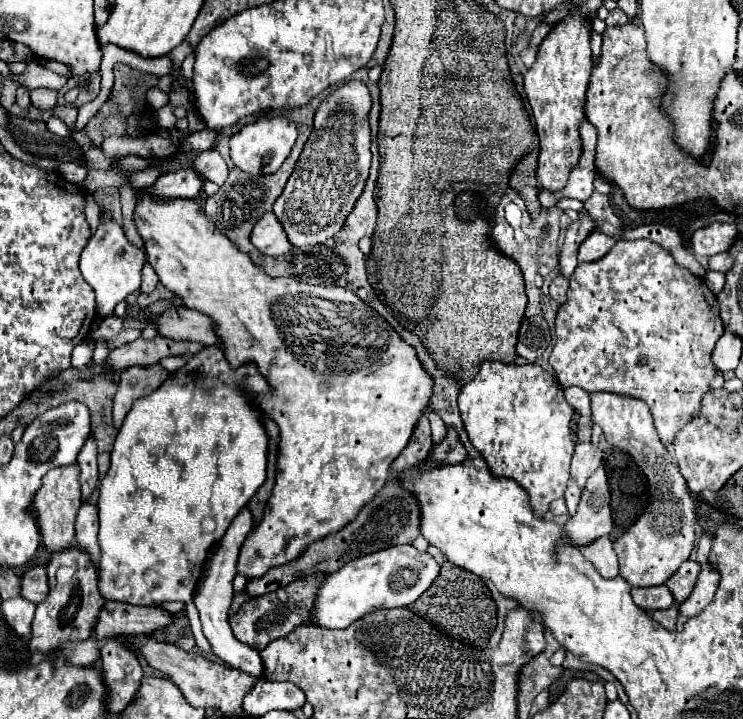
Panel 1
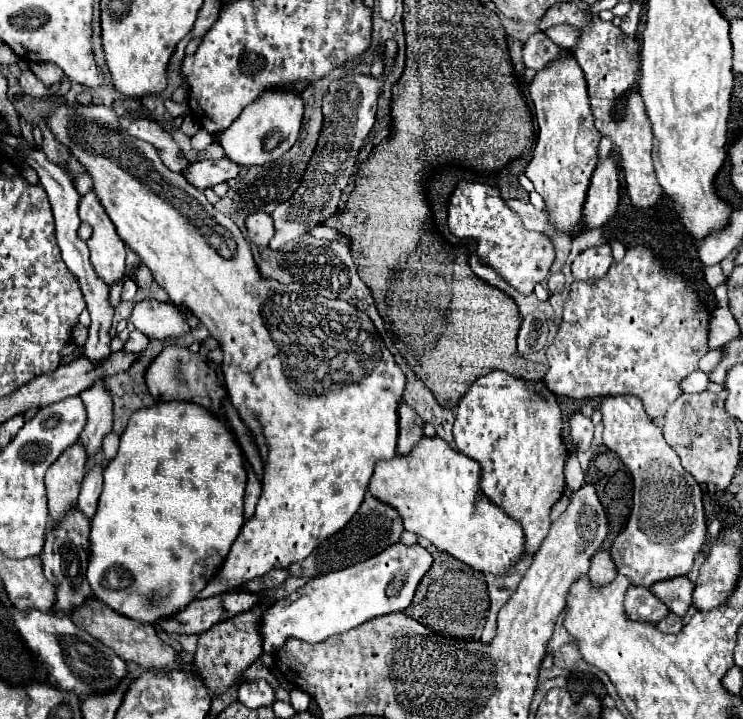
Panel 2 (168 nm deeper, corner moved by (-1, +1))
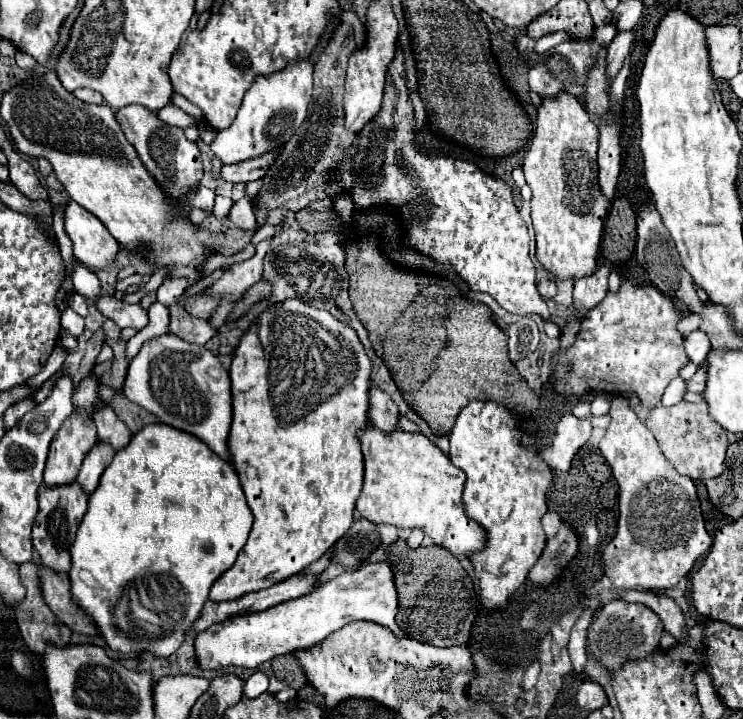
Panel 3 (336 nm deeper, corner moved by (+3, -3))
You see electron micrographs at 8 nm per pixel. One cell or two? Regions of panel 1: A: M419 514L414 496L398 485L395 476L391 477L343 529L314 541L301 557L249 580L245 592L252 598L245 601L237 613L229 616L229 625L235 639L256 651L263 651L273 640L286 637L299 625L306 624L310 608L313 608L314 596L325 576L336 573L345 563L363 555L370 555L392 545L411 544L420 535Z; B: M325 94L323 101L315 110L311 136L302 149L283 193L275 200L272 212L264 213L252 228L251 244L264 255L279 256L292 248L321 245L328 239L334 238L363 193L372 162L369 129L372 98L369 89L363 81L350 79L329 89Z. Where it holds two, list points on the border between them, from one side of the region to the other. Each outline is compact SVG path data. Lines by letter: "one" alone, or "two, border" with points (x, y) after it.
A: two, border (324, 576), (321, 573), (308, 574), (274, 591), (252, 597)
B: two, border (272, 211), (280, 222), (285, 237), (292, 247)

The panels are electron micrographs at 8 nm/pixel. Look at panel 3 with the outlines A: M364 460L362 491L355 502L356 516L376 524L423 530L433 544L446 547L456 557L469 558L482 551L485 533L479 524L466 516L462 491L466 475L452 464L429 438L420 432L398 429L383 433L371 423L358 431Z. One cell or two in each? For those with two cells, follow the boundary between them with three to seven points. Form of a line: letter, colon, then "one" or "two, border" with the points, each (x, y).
A: one

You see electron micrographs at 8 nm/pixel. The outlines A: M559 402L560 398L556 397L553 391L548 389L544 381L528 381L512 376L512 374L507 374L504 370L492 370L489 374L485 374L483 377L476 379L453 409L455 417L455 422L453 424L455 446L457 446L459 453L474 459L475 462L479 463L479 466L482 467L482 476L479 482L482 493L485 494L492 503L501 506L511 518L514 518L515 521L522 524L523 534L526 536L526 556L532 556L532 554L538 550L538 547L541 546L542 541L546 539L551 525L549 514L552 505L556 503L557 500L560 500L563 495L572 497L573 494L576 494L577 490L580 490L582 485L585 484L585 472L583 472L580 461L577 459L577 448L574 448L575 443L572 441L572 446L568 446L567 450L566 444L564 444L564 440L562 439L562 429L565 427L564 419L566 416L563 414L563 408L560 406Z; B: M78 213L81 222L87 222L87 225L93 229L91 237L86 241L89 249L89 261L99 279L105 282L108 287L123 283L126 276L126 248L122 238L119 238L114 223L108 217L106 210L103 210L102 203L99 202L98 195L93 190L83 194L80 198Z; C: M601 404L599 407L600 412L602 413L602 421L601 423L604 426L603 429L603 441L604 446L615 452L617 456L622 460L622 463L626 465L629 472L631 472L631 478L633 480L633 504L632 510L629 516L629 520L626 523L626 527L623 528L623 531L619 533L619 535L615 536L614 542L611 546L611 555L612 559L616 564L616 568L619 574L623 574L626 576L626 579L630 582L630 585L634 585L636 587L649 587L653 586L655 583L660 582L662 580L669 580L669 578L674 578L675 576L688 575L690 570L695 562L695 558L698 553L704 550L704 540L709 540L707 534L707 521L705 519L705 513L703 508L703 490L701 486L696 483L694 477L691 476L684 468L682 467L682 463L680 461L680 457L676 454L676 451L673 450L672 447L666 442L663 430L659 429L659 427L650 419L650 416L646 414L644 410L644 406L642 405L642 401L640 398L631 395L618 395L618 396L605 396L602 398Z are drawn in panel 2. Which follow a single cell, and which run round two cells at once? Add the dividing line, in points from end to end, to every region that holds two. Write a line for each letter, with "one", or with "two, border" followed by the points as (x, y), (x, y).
A: two, border (568, 450), (563, 468), (565, 494)
B: one
C: one

